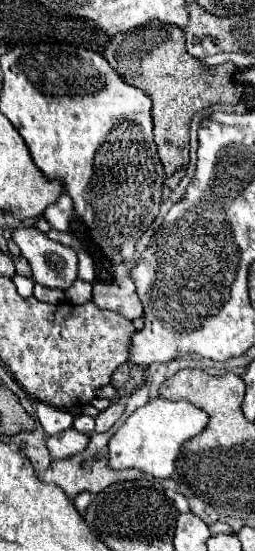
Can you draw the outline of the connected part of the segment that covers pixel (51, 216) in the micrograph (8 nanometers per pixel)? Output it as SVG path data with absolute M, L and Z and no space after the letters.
M62 192L60 198L44 210L44 218L48 220L48 224L50 224L54 230L68 232L72 212L74 212L74 210L72 210L72 200L68 198L68 194Z

